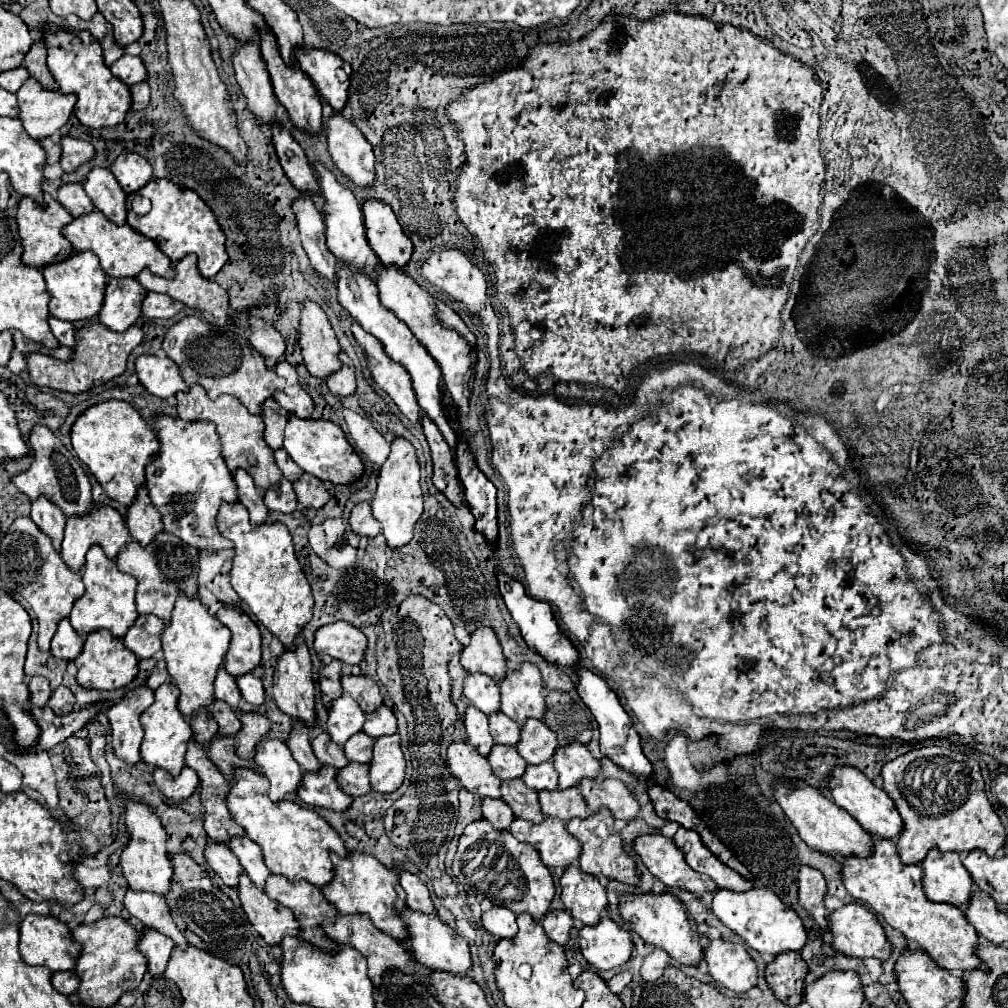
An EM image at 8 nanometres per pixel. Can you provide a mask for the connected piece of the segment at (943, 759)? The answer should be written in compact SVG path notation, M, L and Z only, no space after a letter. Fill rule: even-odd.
M939 746L911 750L887 762L881 770L881 778L883 790L897 804L903 818L903 830L897 838L897 852L903 864L919 864L933 846L941 852L981 848L991 858L1003 846L1005 828L987 800L981 770L977 762L963 752ZM913 782L921 782L919 790L915 790Z

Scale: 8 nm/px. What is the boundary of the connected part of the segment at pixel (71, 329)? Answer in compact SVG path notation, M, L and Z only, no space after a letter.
M49 318L49 326L51 326L51 332L53 336L59 340L59 344L63 346L75 346L75 326L71 322L63 322L63 320L57 320L57 318Z

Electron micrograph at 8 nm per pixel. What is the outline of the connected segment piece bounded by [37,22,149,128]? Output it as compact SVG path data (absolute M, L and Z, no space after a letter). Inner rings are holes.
M51 22L43 24L43 28L37 30L37 32L45 40L47 68L53 74L55 82L59 84L59 92L77 96L75 116L79 118L81 124L91 126L91 128L115 126L115 124L123 122L129 106L131 106L131 110L147 108L147 104L149 104L149 84L139 82L139 84L133 84L129 88L119 78L115 78L103 62L99 40L93 38L91 32L69 30L65 26L57 26L57 24L51 24ZM131 98L133 98L133 104L131 104Z

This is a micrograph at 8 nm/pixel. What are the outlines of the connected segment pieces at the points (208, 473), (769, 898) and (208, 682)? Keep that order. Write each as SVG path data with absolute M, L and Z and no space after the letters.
M159 414L147 424L157 434L161 448L157 458L145 468L145 486L149 490L151 502L163 518L163 526L167 532L179 536L185 544L191 544L193 548L231 548L231 542L219 534L215 516L221 502L237 500L237 492L239 502L249 510L251 522L265 522L269 510L263 504L263 492L255 488L251 476L245 470L235 470L231 478L229 468L219 454L219 436L215 432L215 424L205 420L187 422L179 416L173 418L169 414Z
M723 888L713 892L713 914L737 936L741 936L753 950L761 954L781 954L785 950L801 950L807 934L801 918L781 902L781 898L769 888L751 888L747 892L727 892Z
M183 594L177 596L171 620L167 622L167 626L163 630L161 642L163 642L167 670L175 682L175 686L179 688L177 706L185 716L191 716L201 706L213 702L213 680L215 680L215 698L225 700L233 710L237 710L237 704L241 700L237 682L229 672L225 672L223 666L219 668L219 664L223 664L223 656L229 648L229 640L231 640L229 628L223 626L215 616L211 616L207 612L201 598L183 596Z

